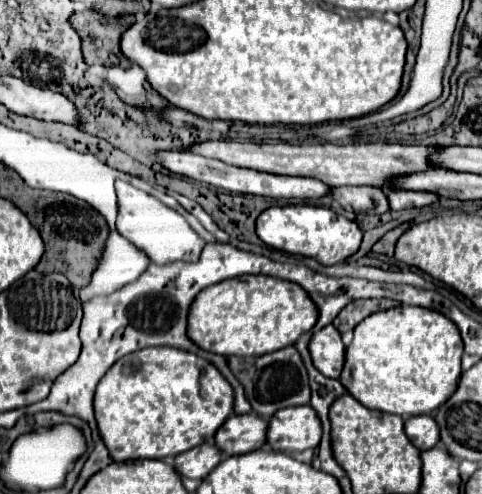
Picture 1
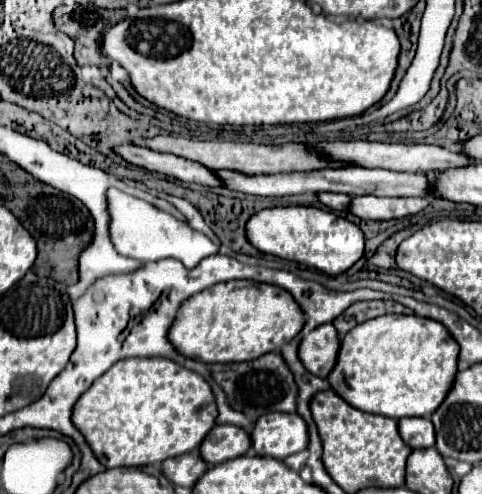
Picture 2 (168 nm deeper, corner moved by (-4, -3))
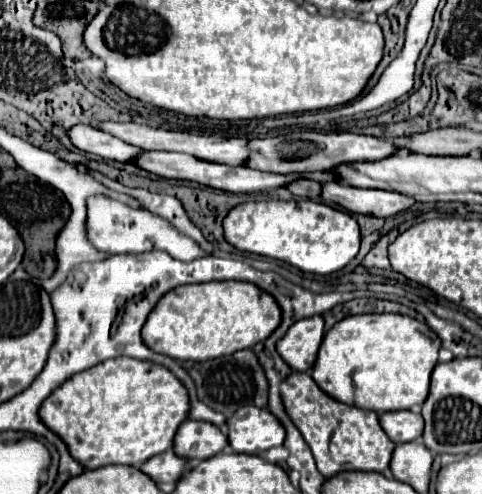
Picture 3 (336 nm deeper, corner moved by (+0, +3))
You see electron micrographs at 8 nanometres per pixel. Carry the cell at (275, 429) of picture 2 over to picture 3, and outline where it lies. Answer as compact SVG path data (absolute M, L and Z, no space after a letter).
M254 405L238 409L228 419L228 447L222 453L258 455L272 447L284 445L286 429L268 409Z

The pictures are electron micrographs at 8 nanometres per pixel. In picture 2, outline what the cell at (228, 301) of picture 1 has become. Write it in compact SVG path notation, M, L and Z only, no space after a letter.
M226 281L186 299L168 329L168 337L184 357L206 365L236 363L280 351L298 335L304 319L298 303L282 287L256 281Z

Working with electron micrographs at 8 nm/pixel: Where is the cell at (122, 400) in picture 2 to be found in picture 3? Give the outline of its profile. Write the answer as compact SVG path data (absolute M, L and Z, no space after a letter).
M130 357L108 359L104 363L98 363L96 367L86 369L84 373L70 377L70 381L58 387L40 407L42 421L66 441L70 453L74 453L74 459L80 461L86 469L98 469L112 463L136 467L142 465L150 457L174 447L176 431L188 419L188 415L188 389L178 381L178 377L172 375L172 371L164 365Z

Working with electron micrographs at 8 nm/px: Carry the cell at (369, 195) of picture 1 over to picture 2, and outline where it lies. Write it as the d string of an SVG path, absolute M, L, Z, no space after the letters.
M318 193L318 201L324 203L328 209L336 209L336 211L346 211L350 197L342 195L342 193Z

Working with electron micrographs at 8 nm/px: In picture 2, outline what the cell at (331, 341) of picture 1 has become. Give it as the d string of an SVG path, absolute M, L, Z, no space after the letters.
M324 323L310 331L298 345L298 357L302 365L318 377L328 377L338 357L338 335L332 323Z

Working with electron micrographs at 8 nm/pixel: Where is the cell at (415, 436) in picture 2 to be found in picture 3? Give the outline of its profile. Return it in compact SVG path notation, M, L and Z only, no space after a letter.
M388 411L380 415L380 425L386 435L396 443L402 445L422 437L422 415L412 411Z

